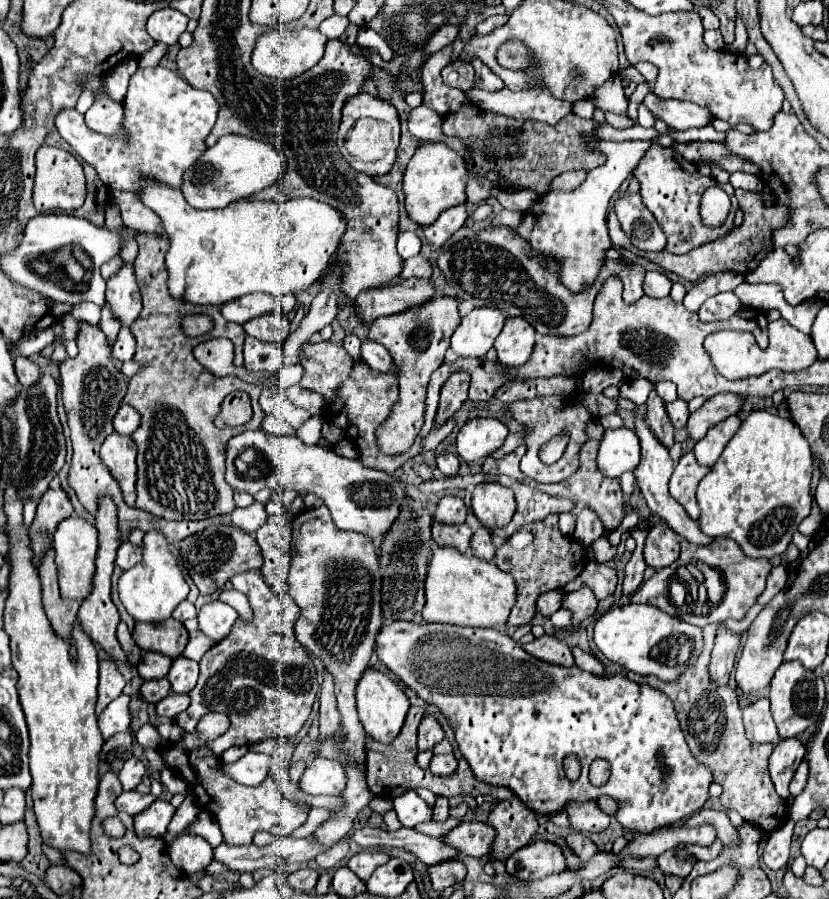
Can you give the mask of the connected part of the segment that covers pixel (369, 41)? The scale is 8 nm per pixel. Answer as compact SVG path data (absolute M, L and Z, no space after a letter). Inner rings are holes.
M362 26L362 28L360 28L358 44L364 46L364 48L376 48L384 61L390 61L392 56L394 56L394 52L392 52L391 48L388 48L386 40L384 40L378 32L374 32L370 26Z

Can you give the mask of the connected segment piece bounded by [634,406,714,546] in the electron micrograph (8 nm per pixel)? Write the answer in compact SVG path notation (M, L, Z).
M638 406L638 410L636 410L634 414L636 414L636 434L638 434L640 446L642 446L642 460L640 460L640 464L638 464L638 468L636 468L634 474L636 474L638 488L642 490L646 502L648 502L648 508L652 510L654 516L658 516L660 520L664 520L664 522L666 522L678 536L682 536L684 540L688 540L688 542L692 542L692 544L698 544L698 546L710 544L714 538L712 538L712 536L706 536L706 534L700 530L698 522L694 522L694 520L684 512L684 508L682 508L682 506L670 496L670 492L668 492L668 480L670 480L670 476L672 476L672 472L674 472L674 462L672 462L668 450L666 450L662 444L658 444L658 440L656 440L654 434L650 432L650 428L646 428L644 418L642 418L642 416L644 416L644 406L642 406L642 408Z

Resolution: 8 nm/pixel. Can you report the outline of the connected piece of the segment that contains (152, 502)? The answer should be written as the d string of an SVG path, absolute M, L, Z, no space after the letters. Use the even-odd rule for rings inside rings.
M142 236L138 240L140 252L134 260L134 276L142 294L142 312L132 324L136 338L134 362L142 368L128 382L126 402L142 416L138 430L132 440L138 444L138 482L136 482L136 508L150 512L164 520L188 520L188 518L212 518L216 514L230 514L234 510L234 490L224 480L224 454L226 444L232 436L250 430L258 430L264 418L258 406L260 388L236 378L218 378L208 372L192 354L194 346L216 336L226 336L234 344L234 364L242 366L242 344L246 332L242 326L224 320L218 308L192 306L182 300L172 300L166 288L168 272L164 266L164 254L168 252L168 240L154 236ZM203 313L212 318L214 328L204 334L190 338L184 334L180 320L186 314ZM244 390L250 394L254 418L238 426L238 430L218 430L214 418L220 412L222 400L234 392Z

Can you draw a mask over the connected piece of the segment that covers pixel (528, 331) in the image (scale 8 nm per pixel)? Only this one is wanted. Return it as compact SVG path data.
M508 318L498 334L494 348L504 366L518 368L528 362L536 340L536 330L524 318Z

